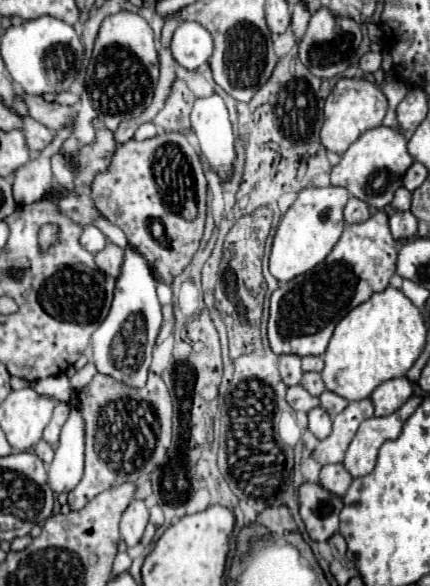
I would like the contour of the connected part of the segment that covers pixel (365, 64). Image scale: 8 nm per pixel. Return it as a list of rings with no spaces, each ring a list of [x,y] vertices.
[[[369,51],[361,57],[359,67],[363,73],[375,73],[381,69],[381,53],[379,51]]]

